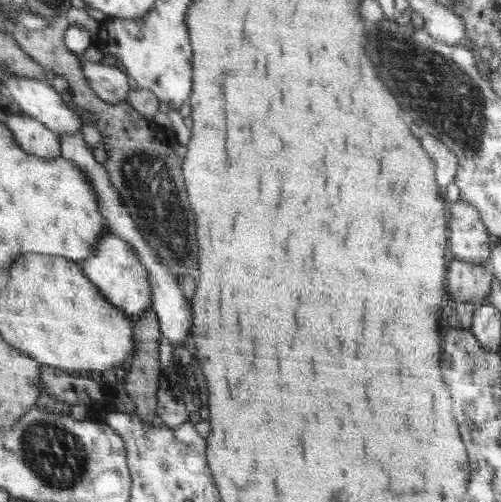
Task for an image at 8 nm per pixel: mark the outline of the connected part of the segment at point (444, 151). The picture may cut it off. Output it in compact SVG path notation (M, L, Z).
M424 133L421 137L424 139L422 146L435 162L435 178L438 180L439 186L445 191L446 187L454 182L456 177L458 156L433 135Z

